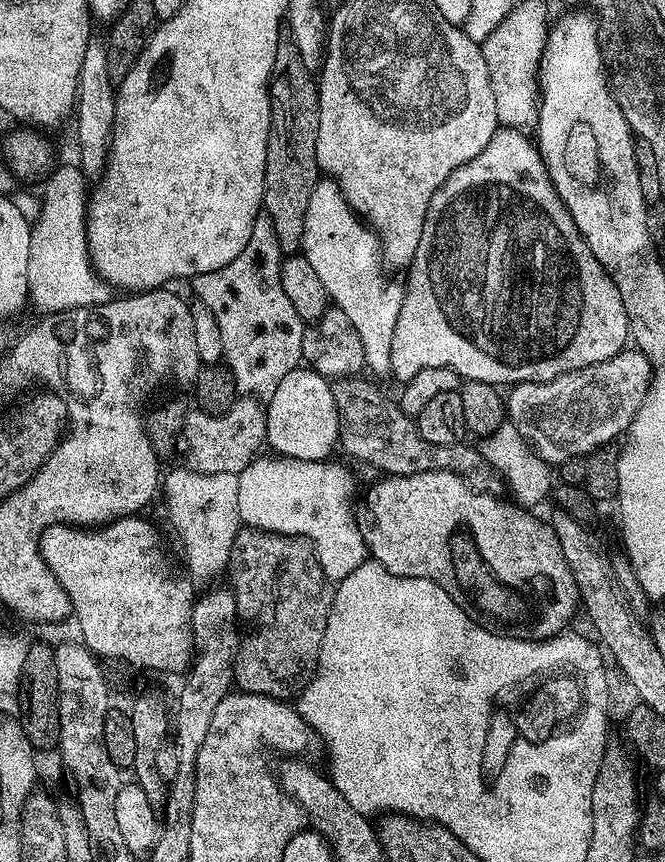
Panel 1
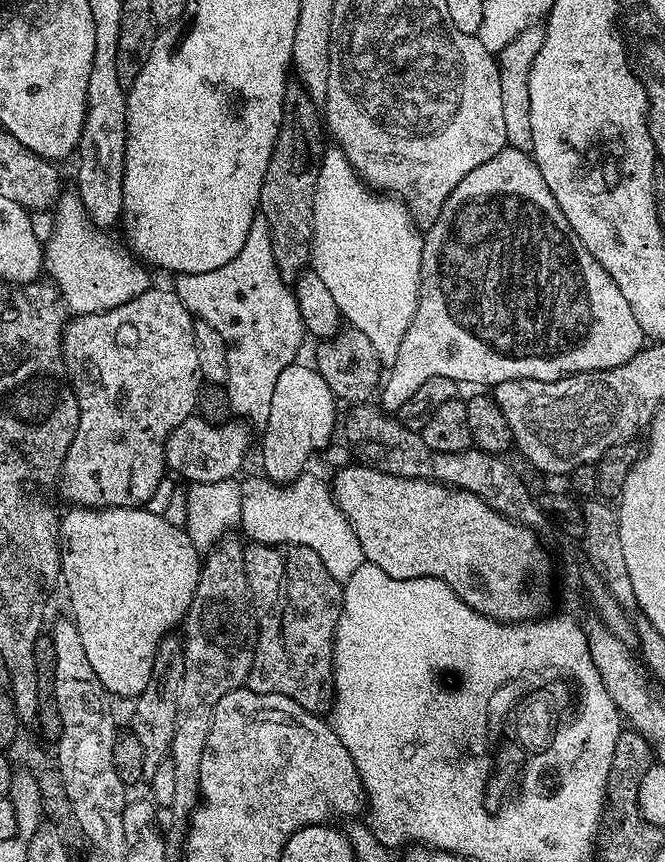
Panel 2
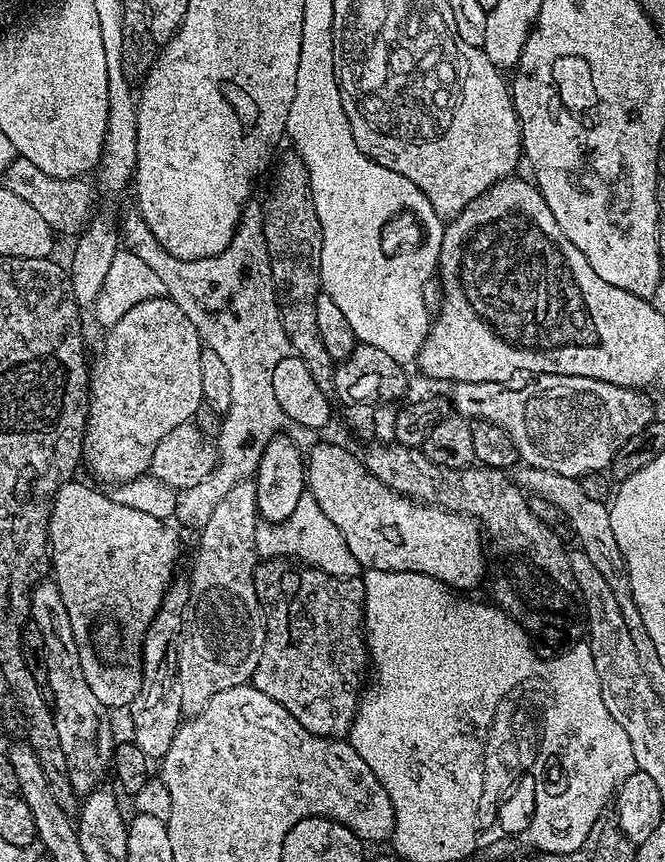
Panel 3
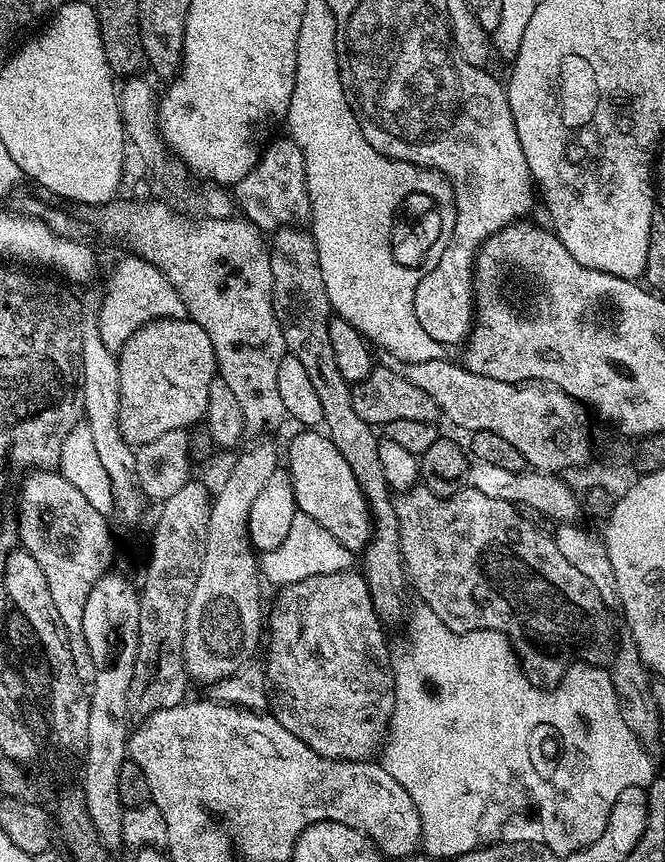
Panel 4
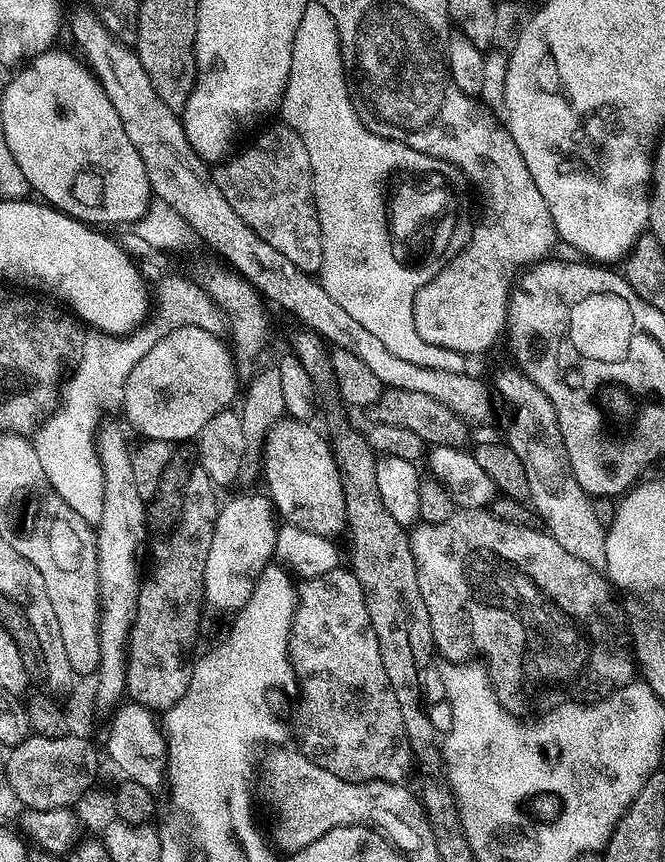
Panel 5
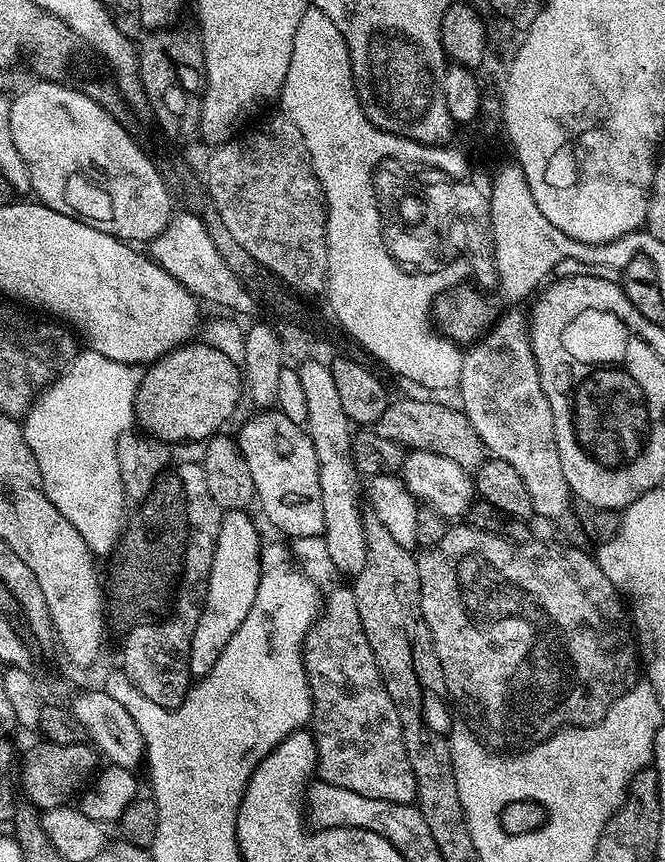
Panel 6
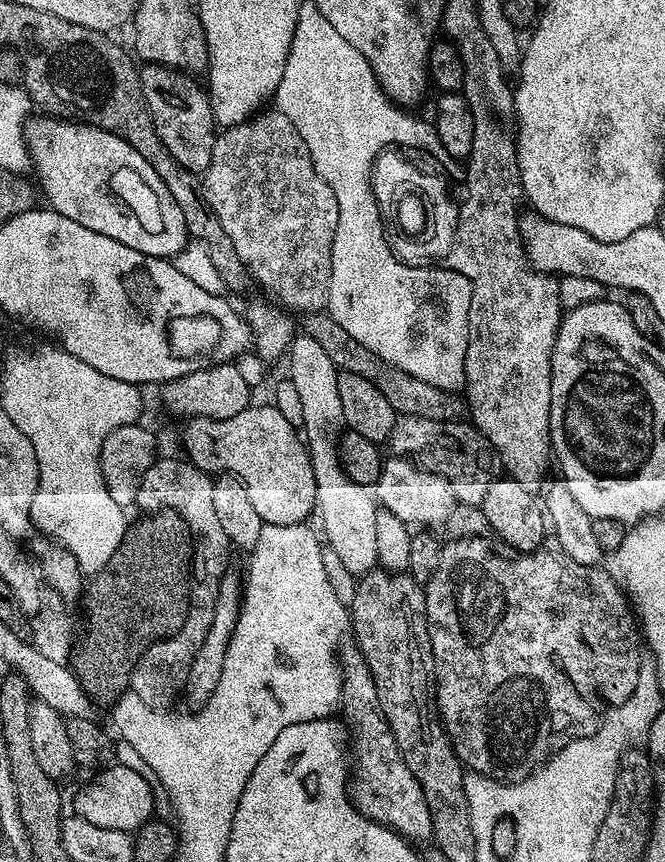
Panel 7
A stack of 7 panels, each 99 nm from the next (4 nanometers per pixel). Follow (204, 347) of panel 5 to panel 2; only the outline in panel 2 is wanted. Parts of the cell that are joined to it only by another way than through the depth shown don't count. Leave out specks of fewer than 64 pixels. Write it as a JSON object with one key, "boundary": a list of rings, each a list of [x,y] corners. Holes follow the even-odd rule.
{"boundary":[[[149,286],[142,294],[138,294],[130,302],[122,306],[114,306],[114,310],[95,312],[85,316],[73,315],[65,323],[64,335],[60,338],[60,350],[66,357],[66,376],[72,385],[72,392],[78,401],[78,430],[74,434],[74,442],[70,442],[70,450],[64,459],[62,475],[58,480],[58,489],[73,505],[81,508],[139,508],[147,505],[148,499],[158,488],[158,482],[165,479],[164,441],[187,416],[196,412],[196,399],[202,387],[202,377],[198,366],[198,350],[194,342],[194,317],[178,294],[171,287],[156,288]]]}

